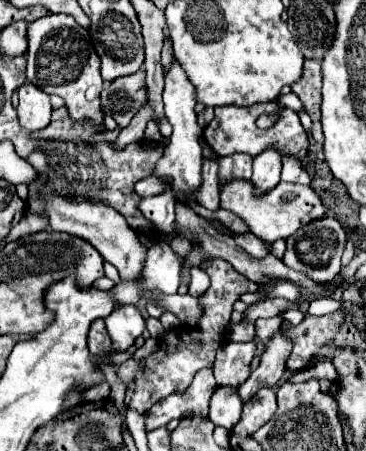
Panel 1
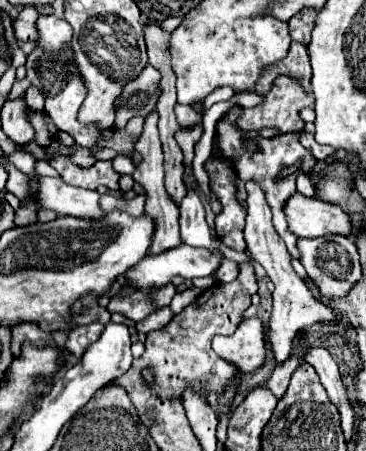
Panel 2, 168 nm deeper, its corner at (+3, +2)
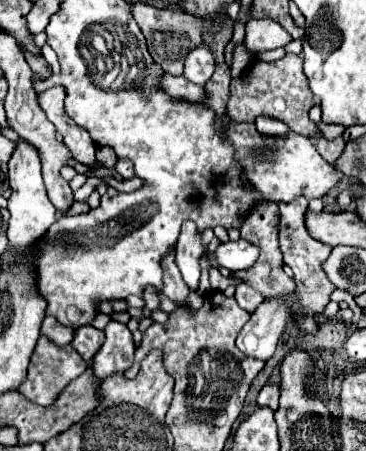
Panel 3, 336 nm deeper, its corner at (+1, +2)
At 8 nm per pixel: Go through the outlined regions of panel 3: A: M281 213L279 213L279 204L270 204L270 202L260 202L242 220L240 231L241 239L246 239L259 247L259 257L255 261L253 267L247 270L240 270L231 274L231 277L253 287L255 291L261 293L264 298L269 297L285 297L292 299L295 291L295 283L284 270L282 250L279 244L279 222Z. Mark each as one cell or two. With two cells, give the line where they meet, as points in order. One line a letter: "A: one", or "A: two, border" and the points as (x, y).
A: one

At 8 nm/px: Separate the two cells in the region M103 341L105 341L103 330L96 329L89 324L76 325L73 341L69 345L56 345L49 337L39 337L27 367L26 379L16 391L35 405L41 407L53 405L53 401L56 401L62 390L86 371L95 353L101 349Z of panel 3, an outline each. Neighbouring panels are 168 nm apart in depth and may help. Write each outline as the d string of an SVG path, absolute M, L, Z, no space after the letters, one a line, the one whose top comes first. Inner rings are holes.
M76 325L72 347L78 351L82 359L88 364L93 361L95 353L98 353L105 341L105 333L103 330L96 329L92 325Z
M41 336L36 342L36 347L30 358L30 363L27 367L26 379L16 389L28 401L41 407L53 405L53 401L59 397L70 382L74 381L79 375L86 371L88 362L82 359L78 351L69 345L56 345L49 337Z

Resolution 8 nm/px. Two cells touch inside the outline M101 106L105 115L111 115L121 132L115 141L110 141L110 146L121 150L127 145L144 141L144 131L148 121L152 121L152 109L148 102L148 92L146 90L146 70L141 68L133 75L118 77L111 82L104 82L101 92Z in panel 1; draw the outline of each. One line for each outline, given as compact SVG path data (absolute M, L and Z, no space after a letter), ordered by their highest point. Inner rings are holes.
M141 68L133 75L104 82L100 99L104 114L111 115L121 130L129 126L139 110L149 103L146 70Z
M148 103L139 110L139 114L135 115L129 126L122 129L117 135L117 139L110 141L110 146L121 150L127 145L144 141L144 131L148 121L152 121L152 116L151 105Z

